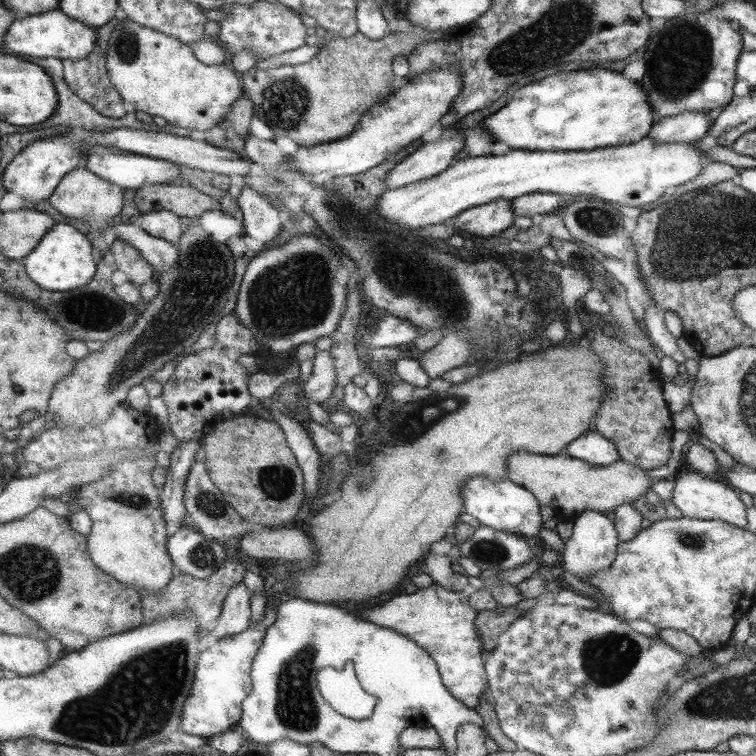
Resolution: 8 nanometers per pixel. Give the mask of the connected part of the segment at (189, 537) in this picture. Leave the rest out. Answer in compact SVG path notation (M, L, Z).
M189 522L168 540L168 552L174 561L175 574L192 574L194 578L208 578L228 560L220 541L204 536Z

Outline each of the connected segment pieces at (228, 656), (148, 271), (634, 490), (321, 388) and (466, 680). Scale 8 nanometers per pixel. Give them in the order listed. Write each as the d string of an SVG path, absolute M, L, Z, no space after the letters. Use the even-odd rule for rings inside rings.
M266 606L264 615L258 626L250 624L240 634L224 636L212 642L212 646L204 649L198 656L196 680L192 686L192 694L188 695L184 706L184 722L180 723L180 732L208 739L239 724L243 714L243 700L251 694L254 686L251 678L252 663L259 654L268 627L276 621L278 607Z
M116 239L111 247L111 253L114 255L114 260L118 270L122 270L136 286L146 284L148 280L152 280L154 270L147 263L144 256L140 255L140 251L130 245L128 241Z
M518 450L518 452L508 456L506 468L506 479L514 481L516 485L520 485L524 489L528 489L539 500L540 504L551 506L556 517L568 521L576 520L586 510L605 513L613 512L616 507L639 499L640 496L651 490L655 482L640 465L628 464L626 461L622 461L622 459L608 466L601 467L570 455L544 456Z
M318 351L313 360L314 368L311 376L302 384L302 395L307 401L321 405L332 397L335 386L333 361L328 351Z
M436 582L428 588L418 588L411 594L402 593L395 597L368 608L362 616L373 624L391 628L402 635L410 637L426 649L432 659L436 660L443 683L448 691L460 699L468 707L482 700L482 694L488 693L488 679L484 671L482 659L482 641L474 624L477 618L476 610L469 604L469 591L454 592Z

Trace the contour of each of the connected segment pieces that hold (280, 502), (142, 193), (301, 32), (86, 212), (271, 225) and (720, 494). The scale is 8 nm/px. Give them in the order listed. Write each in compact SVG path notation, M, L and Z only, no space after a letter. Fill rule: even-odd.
M238 416L228 421L220 421L214 426L214 430L206 433L203 438L202 447L206 451L204 463L211 480L244 520L252 519L266 528L292 524L298 510L305 503L305 481L297 458L288 446L284 431L277 422L252 416Z
M185 183L143 185L136 189L135 203L142 214L169 210L194 220L206 211L220 209L221 205L219 200Z
M266 1L256 3L252 7L242 4L225 5L220 8L227 16L218 21L219 36L215 40L226 47L226 51L234 56L240 50L249 50L260 56L259 60L273 54L282 54L305 45L307 26L302 23L300 14L280 3L270 4Z
M80 166L70 170L60 180L60 184L56 186L48 202L51 202L51 205L60 214L70 218L84 220L88 216L102 216L112 220L118 218L118 214L122 212L122 204L124 204L122 202L122 191L121 187L110 184L110 181L104 180L103 177L99 177L86 167Z
M244 184L237 201L243 212L242 224L245 235L268 244L280 234L281 210L270 199Z
M693 471L682 472L675 480L675 488L672 492L671 500L688 518L722 520L722 522L746 529L746 506L738 498L736 490Z

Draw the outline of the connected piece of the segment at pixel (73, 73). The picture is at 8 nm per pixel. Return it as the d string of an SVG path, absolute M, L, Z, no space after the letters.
M98 46L80 60L62 60L64 80L70 90L96 112L108 118L122 118L127 112L123 98L110 82L106 59Z

